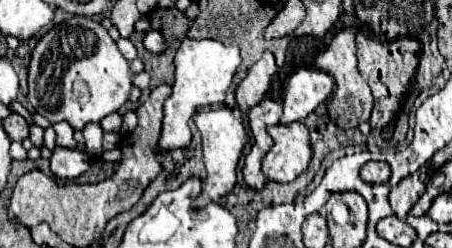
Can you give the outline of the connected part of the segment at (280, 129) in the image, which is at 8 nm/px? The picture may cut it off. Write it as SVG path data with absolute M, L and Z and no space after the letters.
M277 124L269 126L267 132L275 140L275 146L263 158L263 174L267 180L287 184L307 172L313 158L313 148L305 124Z

